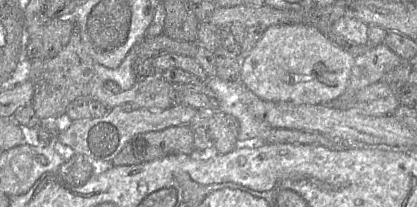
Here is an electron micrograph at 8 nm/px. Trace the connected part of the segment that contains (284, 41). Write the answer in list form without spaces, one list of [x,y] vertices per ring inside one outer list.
[[[272,25],[242,59],[239,80],[263,101],[329,104],[345,92],[354,60],[313,25]]]

